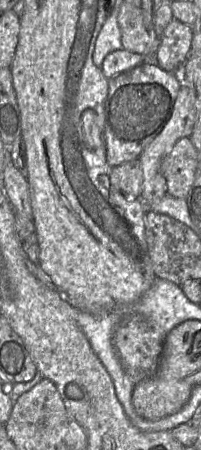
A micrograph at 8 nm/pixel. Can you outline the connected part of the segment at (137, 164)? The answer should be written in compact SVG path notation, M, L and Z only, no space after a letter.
M139 157L114 166L110 172L111 185L126 197L139 198L144 175Z

